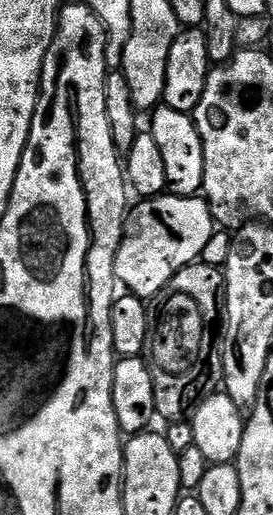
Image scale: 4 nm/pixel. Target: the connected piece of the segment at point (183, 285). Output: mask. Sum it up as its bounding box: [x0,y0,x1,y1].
[143,262,225,422]

